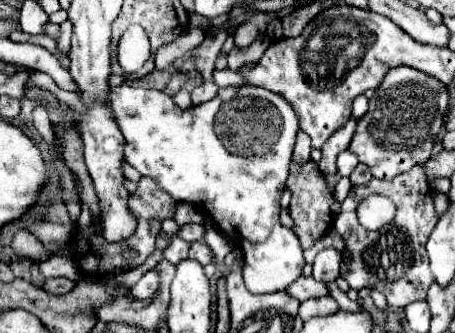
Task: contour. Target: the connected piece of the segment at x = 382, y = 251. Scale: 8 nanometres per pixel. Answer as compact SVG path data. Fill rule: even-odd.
M416 164L410 172L404 172L394 180L372 178L364 186L352 186L348 198L342 204L342 212L340 216L336 216L336 224L334 224L334 228L344 238L346 248L352 254L348 264L342 262L340 276L346 278L350 288L354 290L360 288L380 290L386 296L388 306L394 308L406 308L406 304L412 304L416 300L426 300L426 292L434 282L426 256L426 240L430 238L430 232L434 230L436 222L438 216L434 210L432 190L424 176L423 164ZM370 194L388 196L390 200L396 202L398 212L392 226L386 226L378 232L366 232L358 224L358 218L354 218L354 208L358 208L358 204Z

